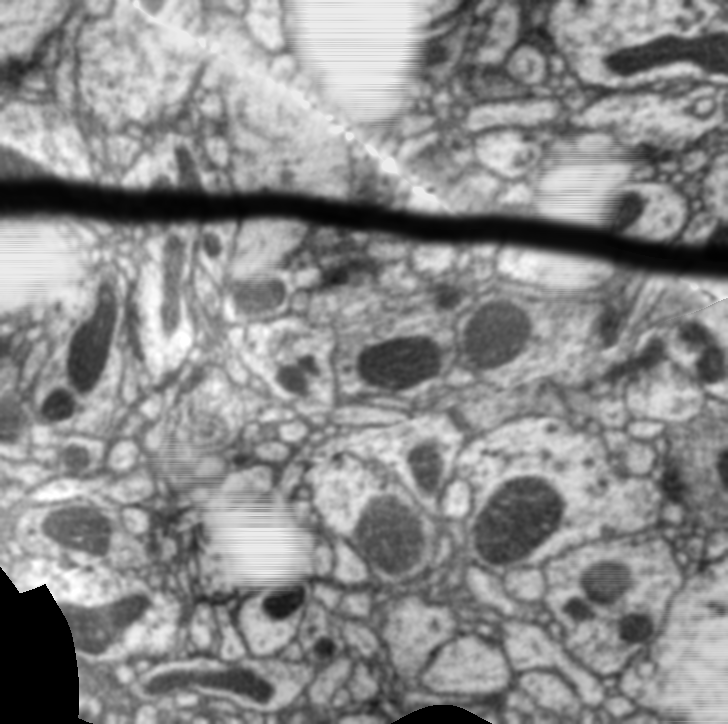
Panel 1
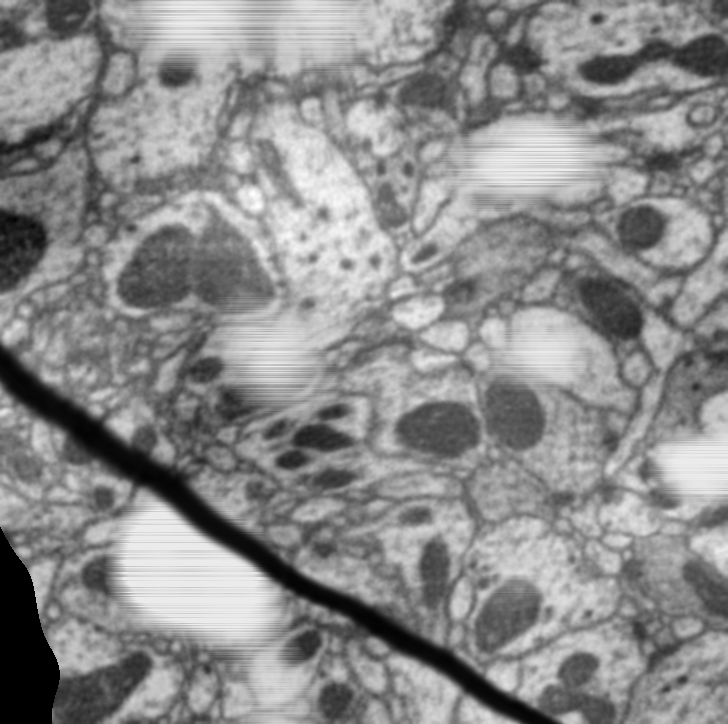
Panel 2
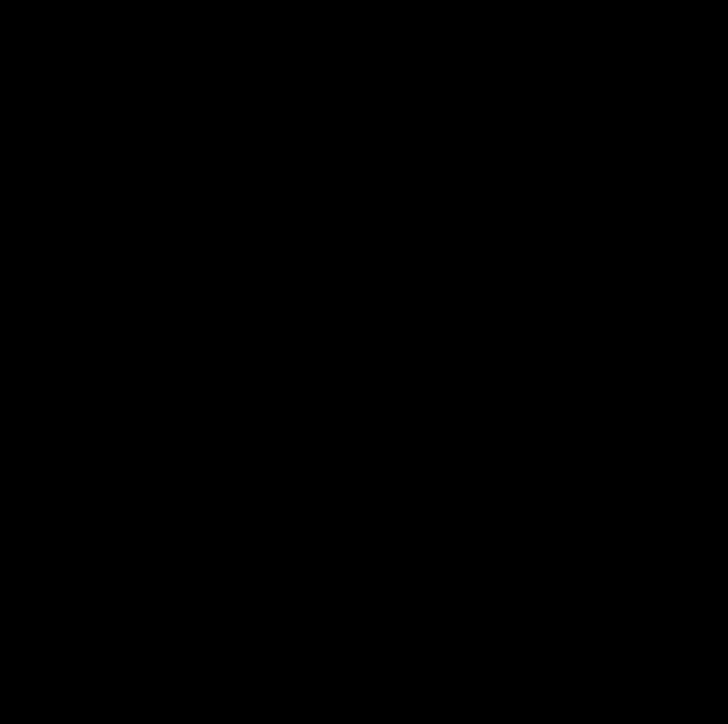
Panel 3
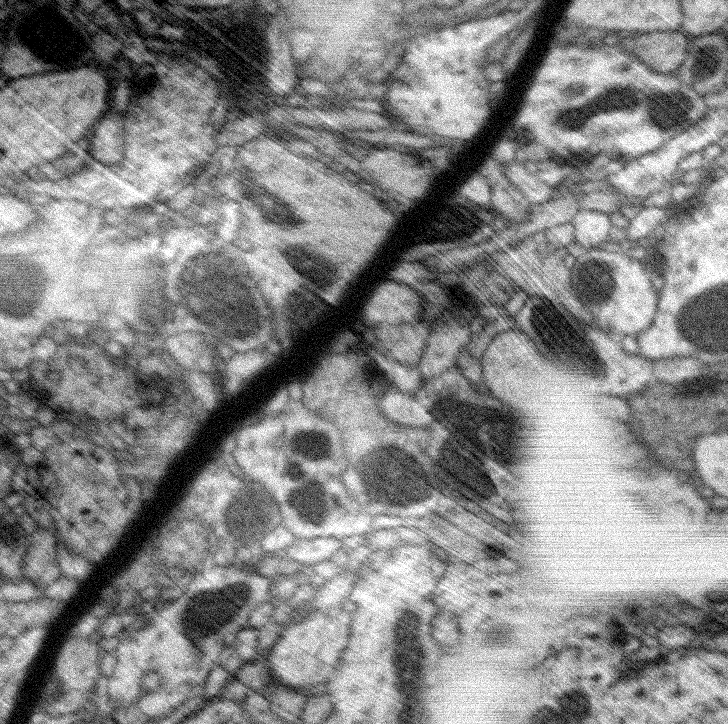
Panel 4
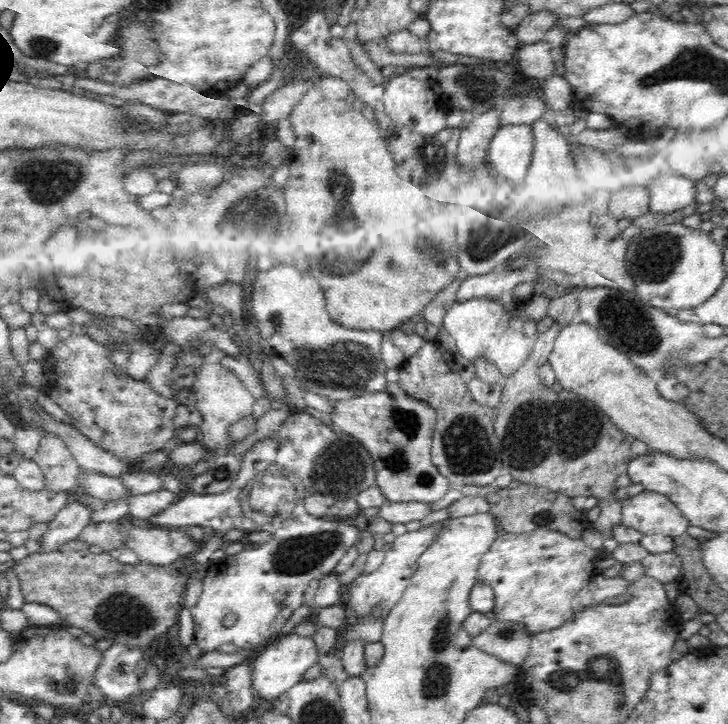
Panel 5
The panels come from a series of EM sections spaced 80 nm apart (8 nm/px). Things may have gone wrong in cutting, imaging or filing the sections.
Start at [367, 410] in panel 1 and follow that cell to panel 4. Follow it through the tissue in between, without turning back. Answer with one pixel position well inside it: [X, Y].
[407, 536]

